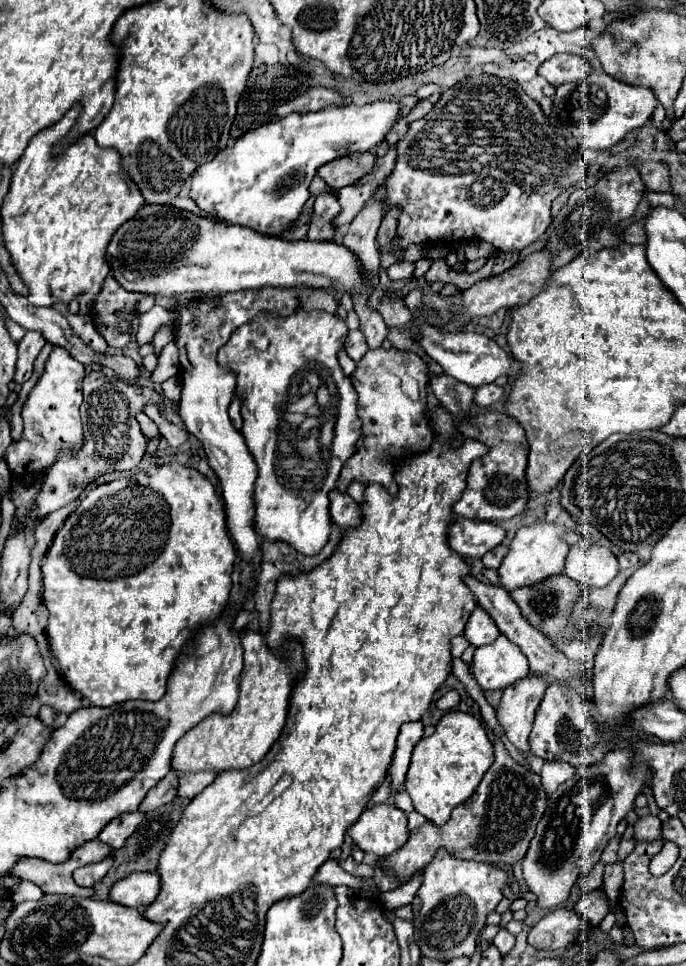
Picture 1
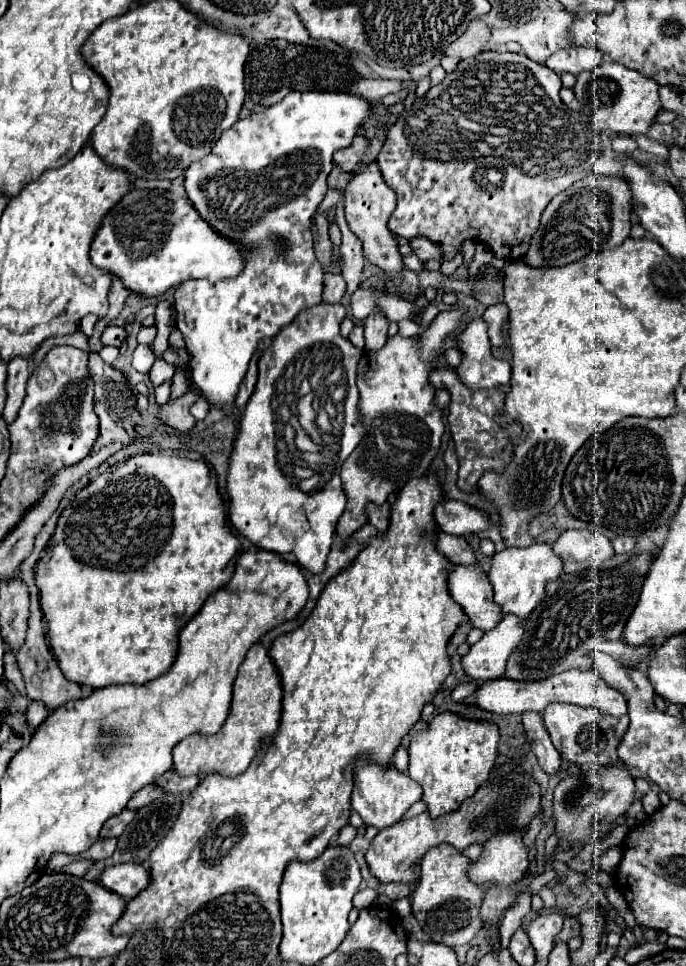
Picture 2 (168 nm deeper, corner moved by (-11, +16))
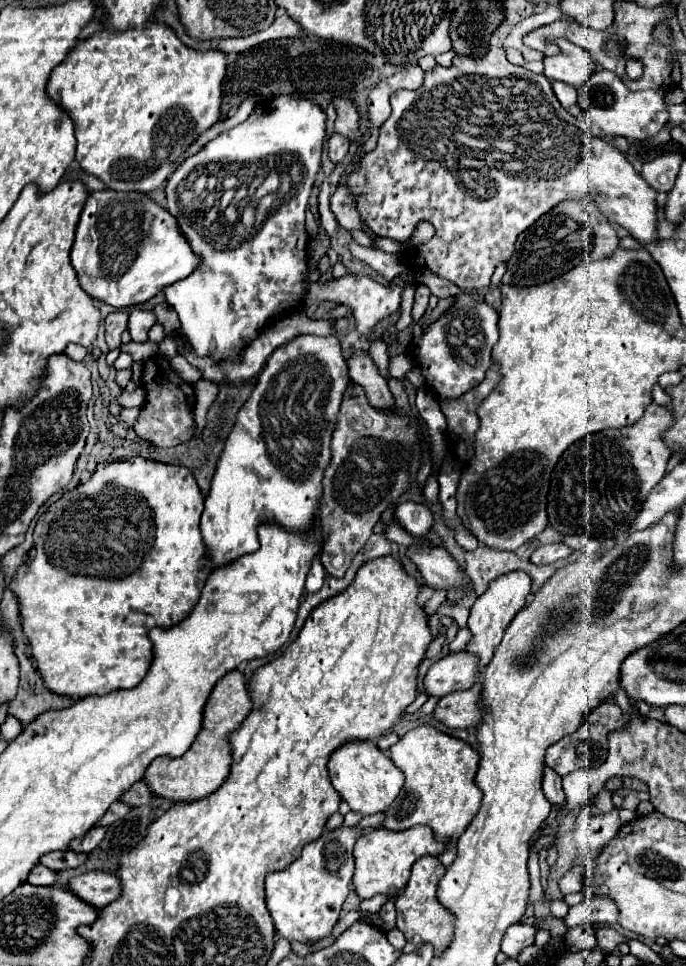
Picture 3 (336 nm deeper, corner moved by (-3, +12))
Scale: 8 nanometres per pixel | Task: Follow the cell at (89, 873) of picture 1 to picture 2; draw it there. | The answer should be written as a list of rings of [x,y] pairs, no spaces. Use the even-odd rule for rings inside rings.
[[[84,860],[84,862],[72,862],[72,864],[64,866],[64,868],[62,868],[62,872],[64,872],[64,874],[82,876],[82,874],[88,870],[88,866],[92,866],[92,860]]]

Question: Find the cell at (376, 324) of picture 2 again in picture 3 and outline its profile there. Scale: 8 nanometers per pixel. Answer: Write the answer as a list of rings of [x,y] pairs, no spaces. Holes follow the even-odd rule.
[[[368,350],[354,352],[354,356],[350,356],[350,360],[348,360],[348,366],[350,366],[352,382],[360,384],[368,392],[372,404],[376,404],[378,408],[390,408],[392,406],[394,398],[392,398],[388,384],[382,378],[382,374],[380,374],[378,366],[374,364]]]

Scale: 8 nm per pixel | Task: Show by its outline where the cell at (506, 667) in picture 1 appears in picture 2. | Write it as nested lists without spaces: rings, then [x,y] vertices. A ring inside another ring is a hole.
[[[504,616],[502,622],[486,632],[468,654],[462,656],[460,664],[470,680],[496,680],[504,674],[506,662],[512,650],[520,644],[524,634],[522,620],[516,616]]]

